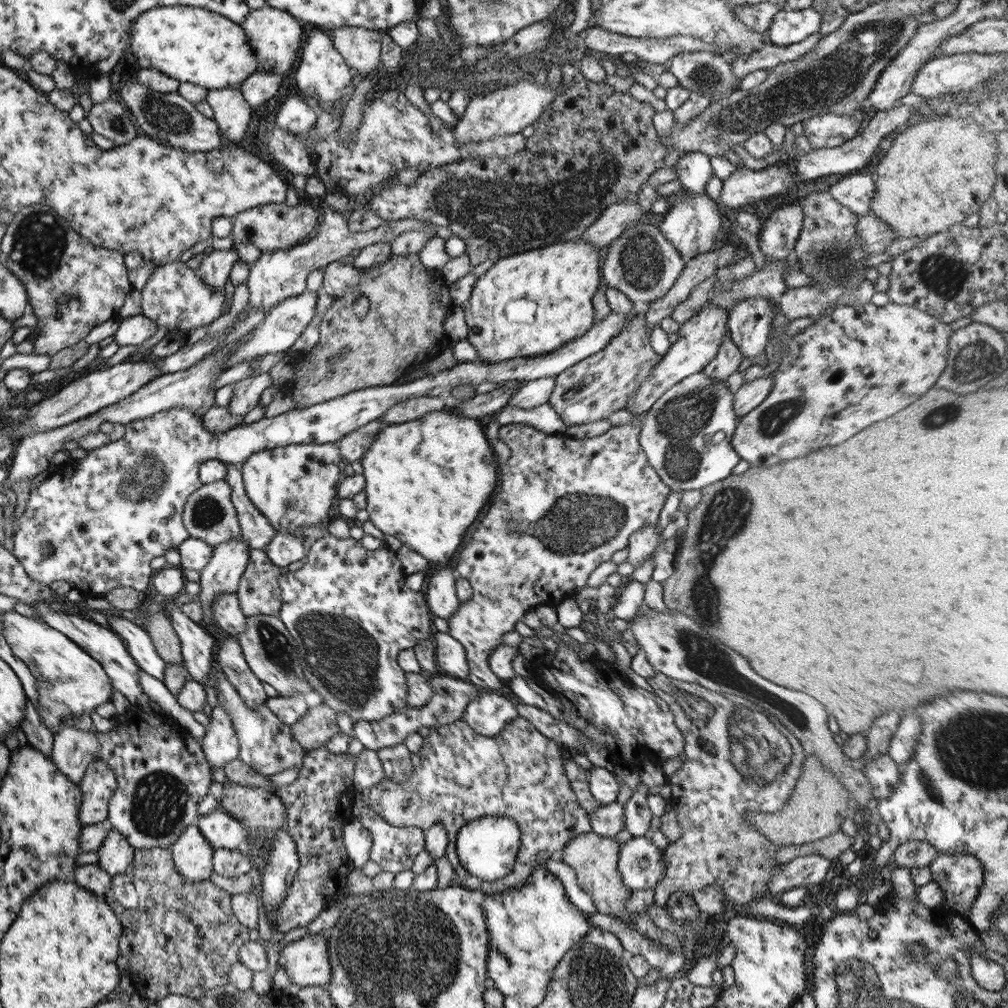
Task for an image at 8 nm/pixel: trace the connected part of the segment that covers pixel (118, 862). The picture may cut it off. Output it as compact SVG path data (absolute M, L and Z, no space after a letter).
M109 827L105 839L96 851L96 864L111 877L121 874L131 865L133 850L123 835Z

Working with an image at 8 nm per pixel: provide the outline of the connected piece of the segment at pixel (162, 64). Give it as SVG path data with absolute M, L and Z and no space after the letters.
M162 6L138 14L130 24L128 47L138 69L154 68L178 83L189 82L207 90L239 88L245 78L258 70L256 54L241 27L219 13L199 7Z

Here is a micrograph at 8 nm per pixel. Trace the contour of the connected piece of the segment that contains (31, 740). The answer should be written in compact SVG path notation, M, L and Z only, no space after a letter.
M26 698L25 714L20 722L20 729L25 735L27 745L49 758L53 734L46 729L44 722L41 722L28 698Z

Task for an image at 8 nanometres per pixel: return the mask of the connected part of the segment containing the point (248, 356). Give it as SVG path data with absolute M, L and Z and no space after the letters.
M305 289L301 294L290 296L281 301L281 303L271 307L262 322L257 324L254 330L245 334L238 342L235 342L235 349L231 349L217 366L224 371L231 368L231 366L235 366L235 364L239 364L238 362L241 361L251 360L267 354L273 356L274 354L281 354L282 351L285 352L295 343L299 334L303 332L312 320L319 292L320 290L311 292Z

